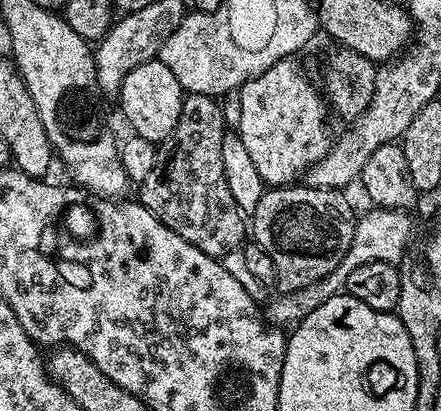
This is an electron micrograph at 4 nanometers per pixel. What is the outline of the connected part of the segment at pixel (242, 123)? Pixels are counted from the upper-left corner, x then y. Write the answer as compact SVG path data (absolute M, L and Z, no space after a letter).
M293 58L276 61L276 65L264 69L255 79L250 79L247 83L243 83L236 95L236 98L238 98L238 127L236 127L236 134L244 141L244 149L248 149L248 157L252 157L252 162L256 165L257 171L260 172L263 183L270 187L284 187L293 184L295 180L297 180L294 179L297 175L298 178L305 176L306 171L309 170L314 163L320 162L332 146L332 134L330 135L329 129L326 128L326 111L328 115L327 104L324 102L319 90L317 93L313 85L306 80L305 73L302 72L294 62L295 60Z

